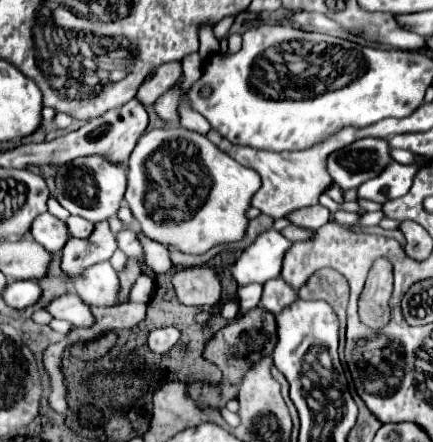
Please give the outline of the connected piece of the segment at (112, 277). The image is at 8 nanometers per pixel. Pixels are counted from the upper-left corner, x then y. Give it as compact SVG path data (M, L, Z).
M109 261L83 271L79 279L67 279L69 291L81 295L85 303L95 307L115 307L121 303L121 281Z

